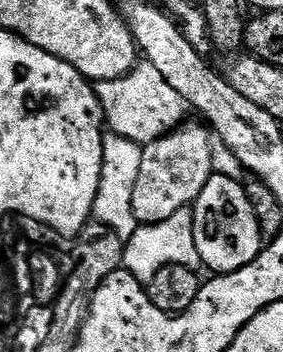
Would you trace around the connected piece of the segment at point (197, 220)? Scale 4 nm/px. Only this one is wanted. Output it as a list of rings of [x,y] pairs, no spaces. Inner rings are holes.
[[[211,175],[208,185],[204,185],[200,197],[192,205],[192,210],[196,249],[205,270],[226,275],[229,271],[248,265],[262,252],[262,224],[258,222],[256,213],[252,213],[252,205],[248,205],[246,189],[241,182],[224,175]]]

